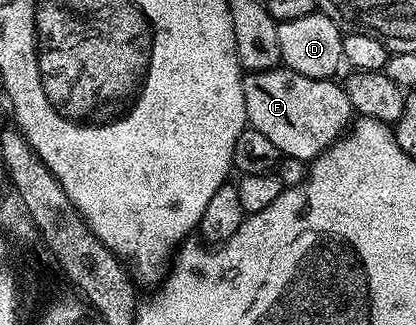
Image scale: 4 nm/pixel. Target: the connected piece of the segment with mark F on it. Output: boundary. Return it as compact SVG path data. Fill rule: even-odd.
M284 66L249 72L243 79L243 102L248 127L259 130L280 150L282 157L312 162L325 152L350 127L355 113L344 87L336 79L307 78Z

